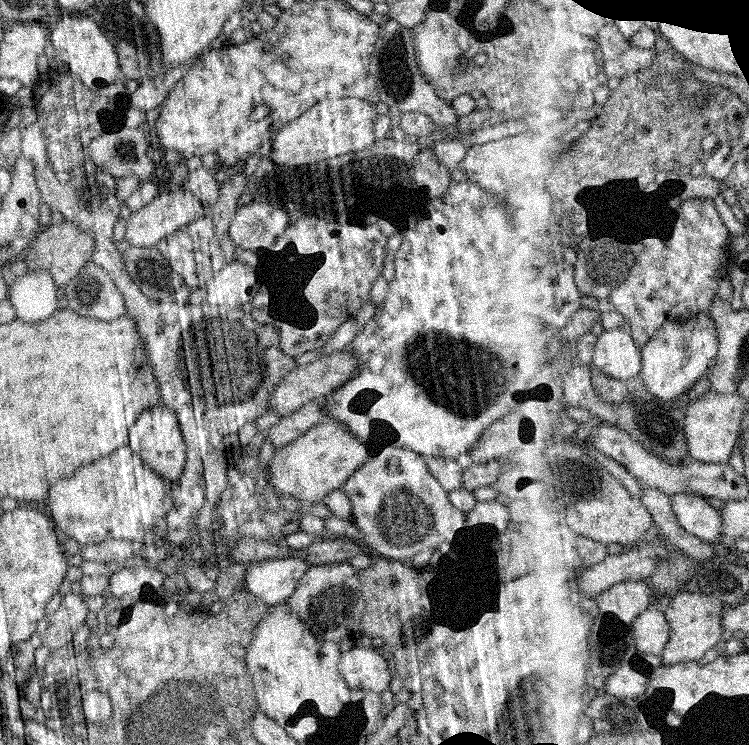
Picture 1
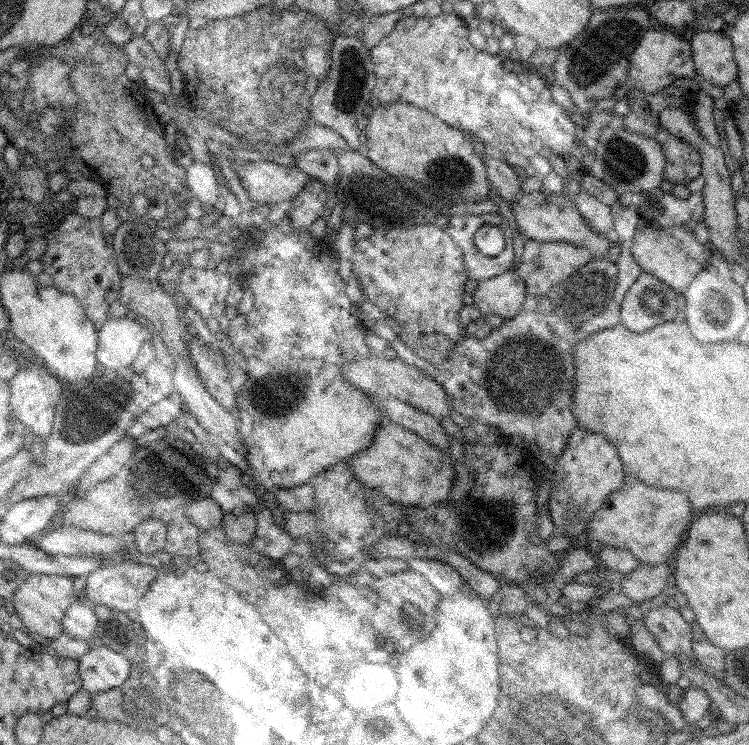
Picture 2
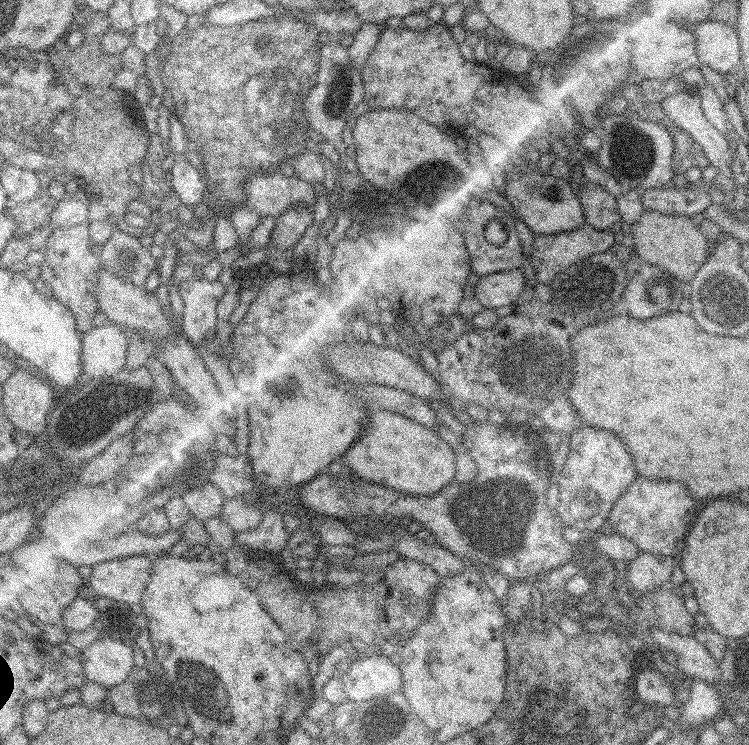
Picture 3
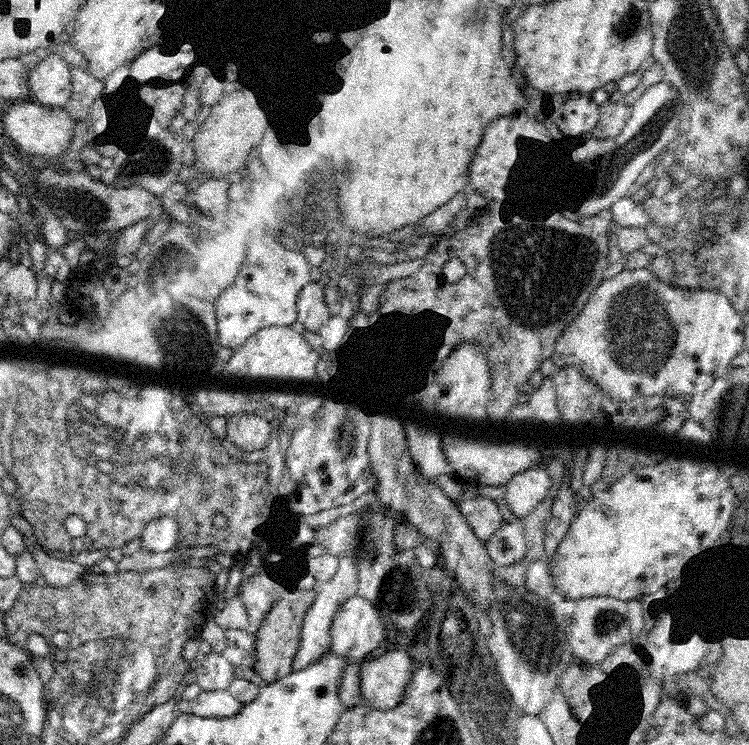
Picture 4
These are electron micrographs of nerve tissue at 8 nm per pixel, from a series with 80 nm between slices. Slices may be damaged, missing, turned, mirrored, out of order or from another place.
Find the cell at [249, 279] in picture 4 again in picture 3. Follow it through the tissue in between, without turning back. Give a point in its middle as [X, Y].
[468, 217]

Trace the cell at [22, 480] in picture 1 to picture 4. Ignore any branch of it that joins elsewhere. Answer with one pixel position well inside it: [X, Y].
[406, 117]

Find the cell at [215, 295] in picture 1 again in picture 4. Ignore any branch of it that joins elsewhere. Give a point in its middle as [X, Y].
[312, 312]

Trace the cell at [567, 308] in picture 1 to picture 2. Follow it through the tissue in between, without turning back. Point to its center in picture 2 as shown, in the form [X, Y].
[205, 290]

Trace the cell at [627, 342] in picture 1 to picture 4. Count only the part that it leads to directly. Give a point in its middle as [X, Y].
[357, 629]

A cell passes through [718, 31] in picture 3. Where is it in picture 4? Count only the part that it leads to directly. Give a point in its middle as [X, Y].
[51, 82]

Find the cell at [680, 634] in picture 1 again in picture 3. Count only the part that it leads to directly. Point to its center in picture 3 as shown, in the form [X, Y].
[46, 586]

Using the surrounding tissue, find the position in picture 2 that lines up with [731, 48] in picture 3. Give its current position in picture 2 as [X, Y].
[722, 56]

